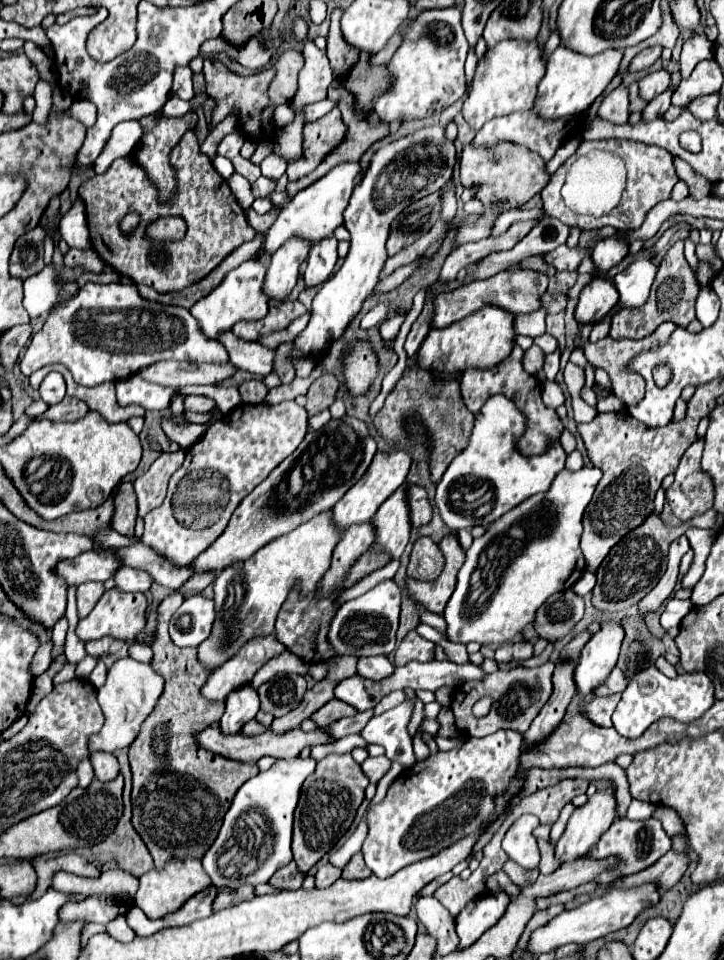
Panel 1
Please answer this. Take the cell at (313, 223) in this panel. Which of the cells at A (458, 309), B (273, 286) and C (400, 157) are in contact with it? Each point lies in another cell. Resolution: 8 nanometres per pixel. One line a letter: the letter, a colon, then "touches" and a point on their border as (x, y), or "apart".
A: apart
B: touches (287, 240)
C: touches (349, 198)

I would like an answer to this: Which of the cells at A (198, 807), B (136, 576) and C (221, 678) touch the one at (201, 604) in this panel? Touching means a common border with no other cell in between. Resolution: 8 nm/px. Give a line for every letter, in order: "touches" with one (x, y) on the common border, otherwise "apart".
A: touches (169, 634)
B: apart
C: apart

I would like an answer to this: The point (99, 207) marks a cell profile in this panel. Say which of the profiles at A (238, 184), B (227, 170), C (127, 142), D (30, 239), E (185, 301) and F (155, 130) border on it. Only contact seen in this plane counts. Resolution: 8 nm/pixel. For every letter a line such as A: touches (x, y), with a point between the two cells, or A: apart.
A: touches (234, 195)
B: touches (216, 171)
C: touches (111, 164)
D: apart
E: touches (177, 290)
F: touches (173, 171)

